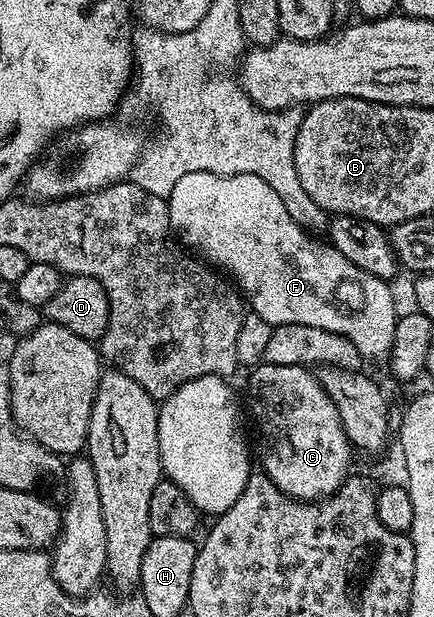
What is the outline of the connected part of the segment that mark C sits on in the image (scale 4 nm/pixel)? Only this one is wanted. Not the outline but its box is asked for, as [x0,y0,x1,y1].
[248,362,353,502]

